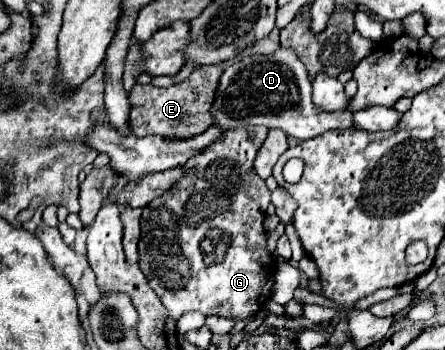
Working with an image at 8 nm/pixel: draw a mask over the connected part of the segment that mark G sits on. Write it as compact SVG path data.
M238 128L238 130L232 130L232 132L222 132L216 142L212 142L206 150L198 152L196 156L192 156L190 160L186 160L182 164L184 176L164 196L158 196L144 206L142 216L140 216L142 234L140 234L140 242L138 242L138 250L140 250L140 262L138 264L140 264L140 270L144 272L144 276L148 278L150 288L158 294L158 298L166 306L170 318L178 320L184 312L198 310L204 316L224 316L224 318L230 318L230 320L248 320L270 298L270 290L272 290L272 284L274 284L274 270L278 266L274 256L266 250L266 230L262 226L264 216L266 216L266 208L270 206L270 190L266 188L264 180L254 172L254 158L256 158L256 152L260 150L260 146L266 140L266 134L268 134L268 128Z

